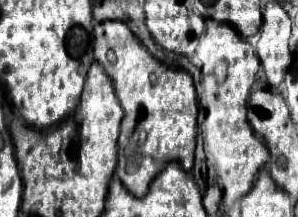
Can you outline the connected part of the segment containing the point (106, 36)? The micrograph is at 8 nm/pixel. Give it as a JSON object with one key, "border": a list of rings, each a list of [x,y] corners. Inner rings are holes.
{"border":[[[105,21],[97,23],[93,31],[95,39],[95,61],[105,69],[105,75],[111,79],[115,95],[125,111],[121,121],[121,135],[119,135],[119,163],[115,175],[121,179],[123,187],[131,191],[131,195],[143,197],[155,179],[155,171],[163,171],[163,167],[171,161],[179,163],[185,171],[193,167],[193,153],[195,153],[195,137],[197,137],[197,95],[193,87],[193,79],[185,71],[173,71],[165,65],[157,63],[147,49],[139,43],[139,39],[129,31],[129,27],[121,21]]]}

